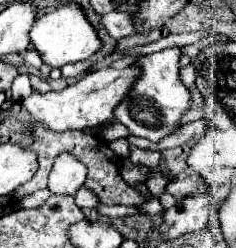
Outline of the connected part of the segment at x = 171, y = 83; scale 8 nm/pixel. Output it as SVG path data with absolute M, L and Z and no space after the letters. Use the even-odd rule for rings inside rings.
M175 46L171 49L163 49L161 53L139 57L135 61L135 65L139 65L141 69L141 75L127 91L127 97L115 107L113 115L117 123L123 123L133 135L147 137L155 143L159 143L165 135L169 135L179 127L177 123L181 119L181 113L191 105L189 91L179 79L180 57L181 47ZM149 101L151 101L151 109L149 109Z

